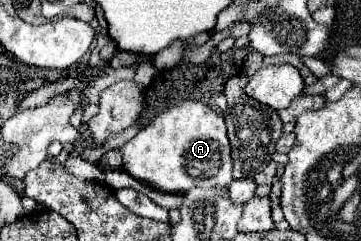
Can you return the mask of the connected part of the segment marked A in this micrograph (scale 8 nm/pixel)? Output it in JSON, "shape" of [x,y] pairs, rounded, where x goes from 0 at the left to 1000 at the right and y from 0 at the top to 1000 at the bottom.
{"shape":[[[512,415],[446,465],[335,606],[341,705],[380,747],[413,755],[446,797],[512,805],[529,780],[590,780],[640,763],[640,606],[618,481],[579,440]]]}

